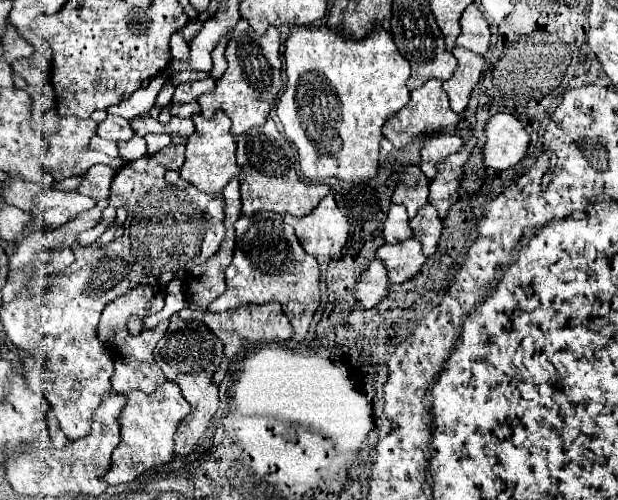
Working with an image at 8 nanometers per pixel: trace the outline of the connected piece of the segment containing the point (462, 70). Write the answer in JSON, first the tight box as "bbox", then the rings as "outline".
{"bbox":[444,47,486,113],"outline":[[[462,47],[454,49],[454,57],[458,59],[458,67],[454,71],[454,77],[444,83],[444,91],[450,97],[450,107],[456,113],[462,113],[468,107],[472,89],[480,81],[486,59],[468,49],[462,49]]]}

